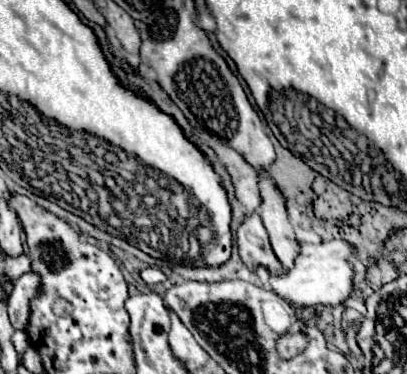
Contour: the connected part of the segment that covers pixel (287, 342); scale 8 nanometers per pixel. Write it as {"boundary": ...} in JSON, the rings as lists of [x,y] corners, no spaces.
{"boundary":[[[285,334],[277,340],[277,352],[281,354],[281,358],[293,358],[295,352],[301,350],[301,346],[305,344],[305,336],[293,336],[293,334]]]}

